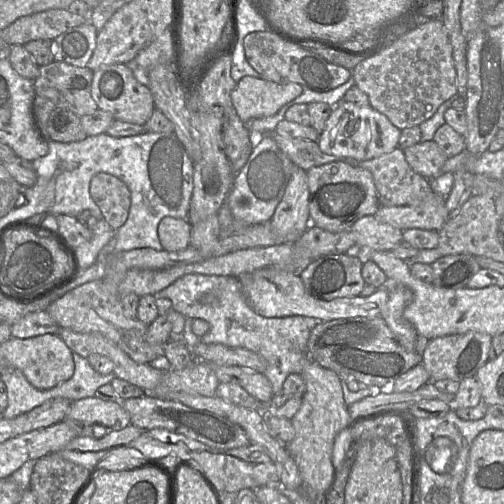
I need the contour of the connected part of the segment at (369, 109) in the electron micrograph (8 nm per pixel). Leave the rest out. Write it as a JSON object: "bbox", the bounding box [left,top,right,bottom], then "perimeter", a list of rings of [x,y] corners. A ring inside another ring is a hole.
{"bbox":[318,101,402,161],"perimeter":[[[343,101],[333,108],[333,112],[326,122],[326,127],[318,138],[320,149],[324,153],[366,161],[390,153],[399,146],[402,130],[370,104],[360,106]]]}

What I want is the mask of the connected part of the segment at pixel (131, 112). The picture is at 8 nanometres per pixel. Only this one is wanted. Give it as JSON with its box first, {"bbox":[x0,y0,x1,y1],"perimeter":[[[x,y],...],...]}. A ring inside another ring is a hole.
{"bbox":[91,64,156,125],"perimeter":[[[126,64],[103,65],[93,71],[91,95],[99,109],[109,112],[114,119],[134,124],[145,125],[156,109],[149,87],[141,84]]]}

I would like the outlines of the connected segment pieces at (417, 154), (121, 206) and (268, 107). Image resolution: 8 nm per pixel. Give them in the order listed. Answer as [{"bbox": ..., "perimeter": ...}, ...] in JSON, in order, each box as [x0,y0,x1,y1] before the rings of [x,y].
[{"bbox":[404,141,448,180],"perimeter":[[[434,141],[419,142],[404,149],[404,155],[412,169],[432,180],[442,173],[448,157]]]},{"bbox":[90,173,131,231],"perimeter":[[[97,173],[90,182],[90,195],[114,231],[126,222],[131,195],[122,180],[108,173]]]},{"bbox":[231,76,303,122],"perimeter":[[[245,76],[231,93],[234,107],[243,122],[275,115],[281,107],[303,93],[298,83],[276,83]]]}]

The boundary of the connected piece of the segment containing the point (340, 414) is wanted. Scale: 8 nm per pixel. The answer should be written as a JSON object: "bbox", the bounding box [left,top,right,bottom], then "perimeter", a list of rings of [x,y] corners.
{"bbox":[285,356,356,498],"perimeter":[[[306,356],[301,375],[306,389],[301,406],[291,419],[295,437],[285,446],[298,467],[304,492],[309,498],[323,498],[335,477],[335,468],[332,464],[335,439],[343,429],[355,424],[356,418],[352,419],[348,412],[337,373]]]}

